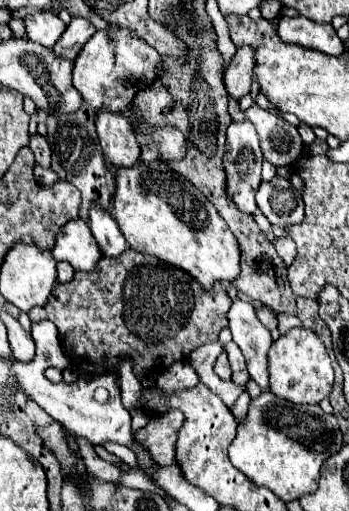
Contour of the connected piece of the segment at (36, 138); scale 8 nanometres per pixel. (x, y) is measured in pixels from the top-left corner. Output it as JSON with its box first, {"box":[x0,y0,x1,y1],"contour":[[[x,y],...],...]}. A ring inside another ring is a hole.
{"box":[28,134,50,168],"contour":[[[40,134],[30,136],[30,144],[28,144],[28,148],[34,152],[36,164],[46,166],[46,168],[50,166],[50,146],[48,146],[48,142],[46,142],[44,136],[40,136]]]}

